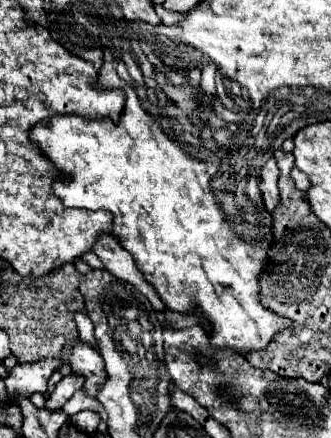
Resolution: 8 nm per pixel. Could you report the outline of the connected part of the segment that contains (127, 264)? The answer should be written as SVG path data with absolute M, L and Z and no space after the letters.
M107 235L107 237L101 237L101 239L97 241L97 245L93 247L93 251L95 251L97 257L103 261L105 269L107 269L109 273L113 273L117 279L121 279L121 281L125 281L125 283L131 283L137 291L141 291L141 293L149 299L151 307L153 307L157 313L165 313L165 311L167 311L165 303L159 299L159 295L157 295L157 291L153 289L153 285L149 285L149 283L145 281L143 273L137 269L135 261L133 261L133 257L129 255L129 251L125 251L125 249L119 245L119 241L115 241L115 239L109 237L109 235Z

